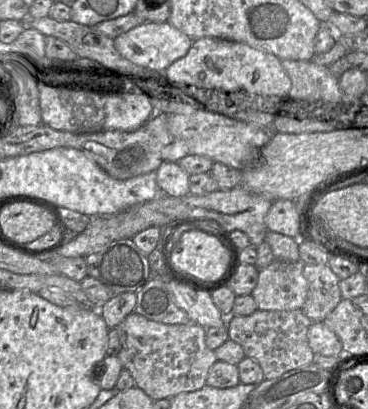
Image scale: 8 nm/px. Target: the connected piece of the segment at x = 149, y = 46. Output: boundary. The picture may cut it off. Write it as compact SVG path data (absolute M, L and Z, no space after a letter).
M143 22L114 39L116 50L125 58L153 72L163 72L177 59L186 55L193 40L166 22Z

